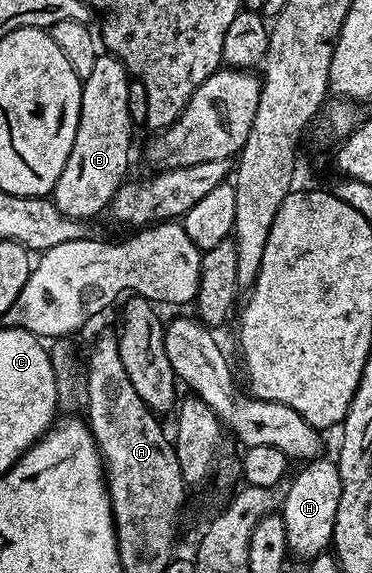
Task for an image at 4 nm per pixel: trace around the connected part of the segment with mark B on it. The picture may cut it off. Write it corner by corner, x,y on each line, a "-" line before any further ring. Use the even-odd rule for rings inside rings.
110,55
96,56
93,71
82,78
83,94
81,111
77,123
77,135
73,139
73,151
65,159
65,167
57,179
53,190
53,200
64,216
78,219
95,219
99,212
111,204
113,195
128,180
127,164
131,161
131,128
133,122
129,115
129,74
117,58

